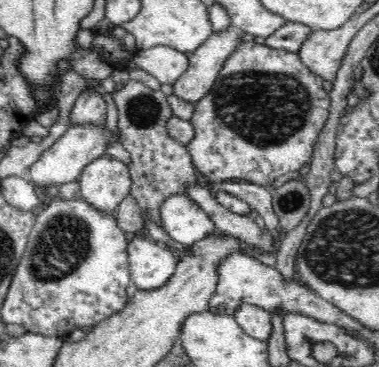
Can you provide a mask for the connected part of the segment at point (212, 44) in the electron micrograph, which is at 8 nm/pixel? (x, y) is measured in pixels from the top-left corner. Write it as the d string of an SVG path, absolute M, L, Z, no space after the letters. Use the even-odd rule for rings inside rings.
M230 26L222 32L214 31L189 58L189 68L171 83L173 94L186 102L196 103L214 86L228 53L242 38L240 30Z

